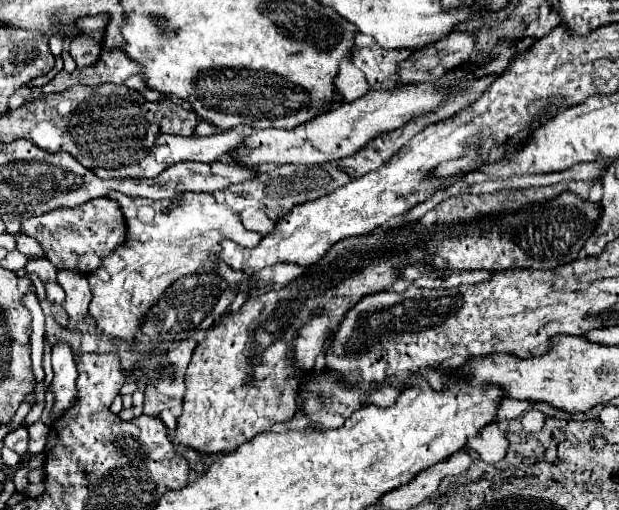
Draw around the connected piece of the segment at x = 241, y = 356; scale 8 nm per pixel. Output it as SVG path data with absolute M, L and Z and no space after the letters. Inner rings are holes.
M563 191L555 199L521 207L515 213L505 211L493 215L479 215L473 221L455 223L455 225L433 223L425 229L421 229L417 221L413 229L409 229L409 225L381 227L365 235L343 239L327 255L323 255L317 263L313 263L313 267L305 267L303 275L299 275L295 281L291 281L283 289L269 289L263 291L261 295L247 299L239 311L223 315L219 325L211 327L205 333L205 339L197 345L185 375L187 393L183 399L183 413L177 421L177 429L171 441L175 445L193 447L203 453L233 451L241 443L249 441L249 437L255 437L257 433L267 431L277 423L289 421L297 411L297 397L303 379L303 367L295 361L309 361L309 371L311 371L317 355L335 335L345 313L365 295L391 289L391 285L399 277L399 265L405 263L425 265L427 275L435 279L447 279L451 273L481 271L481 269L485 271L555 269L579 257L585 241L595 231L601 215L603 215L601 203L591 203L577 197L571 191ZM429 253L447 259L447 269L445 271L437 269L433 265L435 255Z

